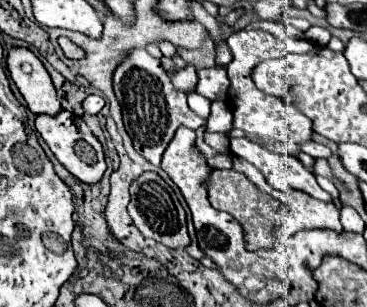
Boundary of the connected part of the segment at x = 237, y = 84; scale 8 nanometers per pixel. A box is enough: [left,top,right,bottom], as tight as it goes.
[227,31,317,155]

